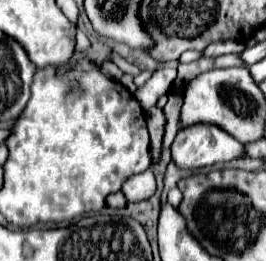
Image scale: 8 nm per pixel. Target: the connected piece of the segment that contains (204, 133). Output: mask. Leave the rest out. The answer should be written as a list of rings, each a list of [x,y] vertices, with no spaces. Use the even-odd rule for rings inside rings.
[[[196,124],[178,132],[172,144],[172,162],[182,170],[196,170],[244,154],[242,142],[212,124]]]

